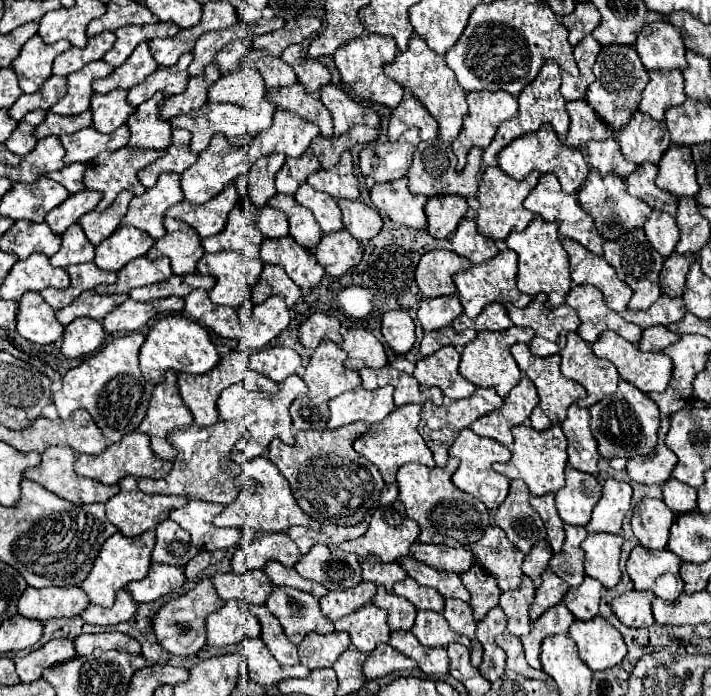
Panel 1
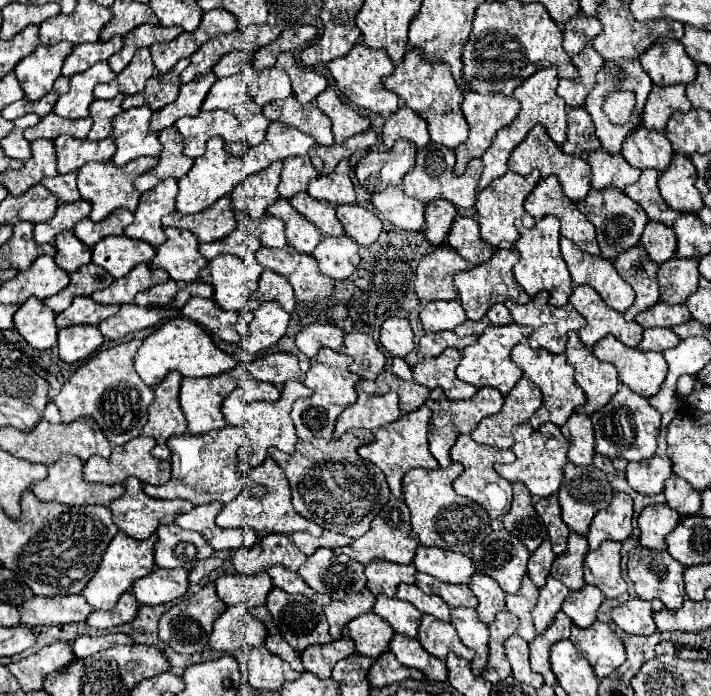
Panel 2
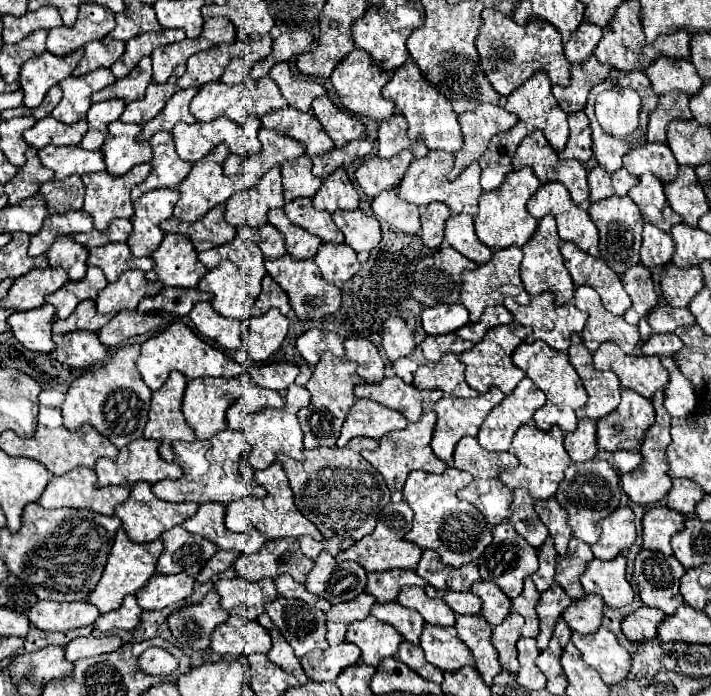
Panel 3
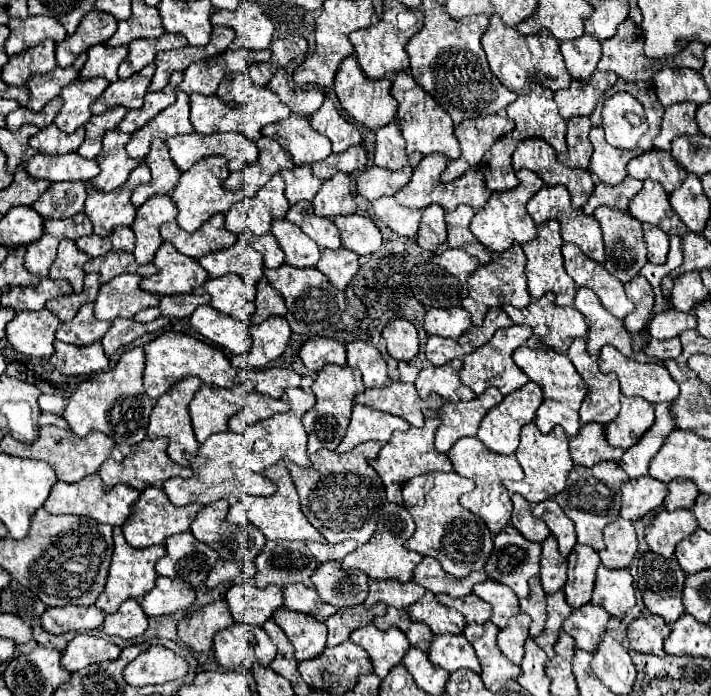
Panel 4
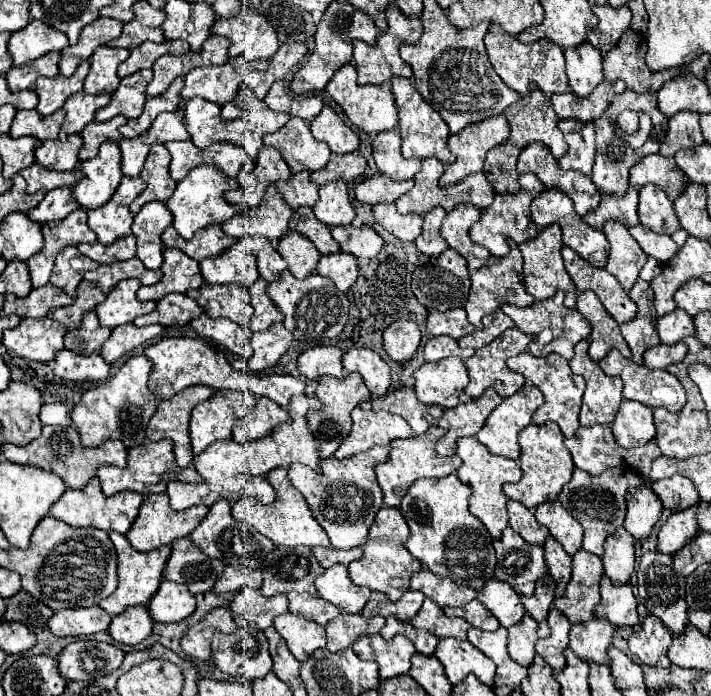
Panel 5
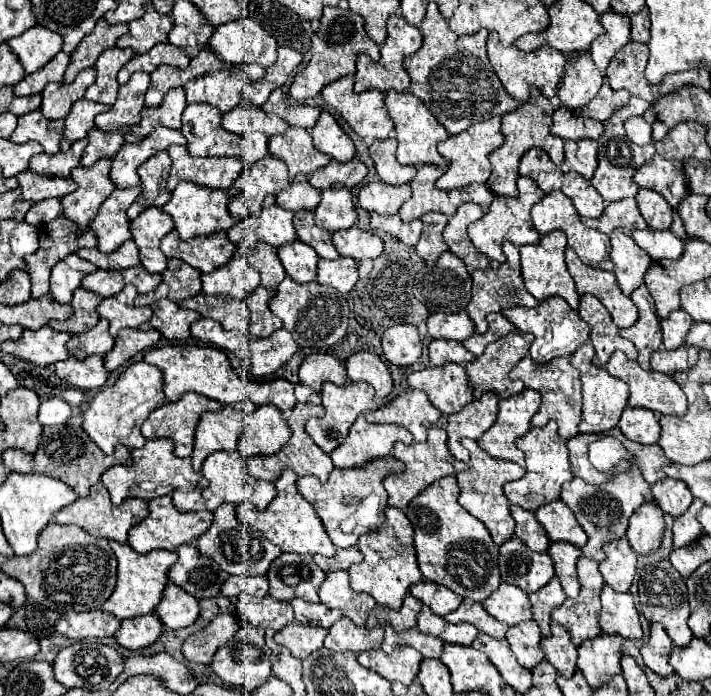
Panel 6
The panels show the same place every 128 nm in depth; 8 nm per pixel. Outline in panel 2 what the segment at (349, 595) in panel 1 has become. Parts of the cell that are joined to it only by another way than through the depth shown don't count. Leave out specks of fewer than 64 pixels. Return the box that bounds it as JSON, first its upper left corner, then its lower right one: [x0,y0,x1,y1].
[324,588,376,638]

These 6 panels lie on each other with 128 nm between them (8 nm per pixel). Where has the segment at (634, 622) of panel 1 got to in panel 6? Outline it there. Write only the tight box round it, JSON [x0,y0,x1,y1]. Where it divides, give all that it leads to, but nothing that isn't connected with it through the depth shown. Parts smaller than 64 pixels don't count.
[640,622,674,676]

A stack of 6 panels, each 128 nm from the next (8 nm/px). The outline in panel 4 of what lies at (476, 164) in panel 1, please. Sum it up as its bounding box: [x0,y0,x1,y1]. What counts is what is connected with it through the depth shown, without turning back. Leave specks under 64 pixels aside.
[394,154,492,212]

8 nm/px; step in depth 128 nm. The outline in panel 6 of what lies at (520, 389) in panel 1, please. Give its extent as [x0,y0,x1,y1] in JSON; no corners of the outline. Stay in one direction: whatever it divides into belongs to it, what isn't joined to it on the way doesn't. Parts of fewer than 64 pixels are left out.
[478,388,540,466]

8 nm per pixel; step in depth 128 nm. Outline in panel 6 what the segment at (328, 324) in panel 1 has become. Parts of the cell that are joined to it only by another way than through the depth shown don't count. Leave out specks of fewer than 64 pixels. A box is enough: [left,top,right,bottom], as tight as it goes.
[298,354,346,392]

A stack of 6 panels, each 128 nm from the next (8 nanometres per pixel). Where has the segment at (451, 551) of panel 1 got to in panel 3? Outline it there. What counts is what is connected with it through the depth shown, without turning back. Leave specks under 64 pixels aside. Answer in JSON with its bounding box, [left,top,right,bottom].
[416,550,480,590]

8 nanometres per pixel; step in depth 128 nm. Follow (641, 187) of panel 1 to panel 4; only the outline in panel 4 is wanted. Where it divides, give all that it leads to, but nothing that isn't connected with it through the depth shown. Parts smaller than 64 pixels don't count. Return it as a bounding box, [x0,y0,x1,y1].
[630,180,688,236]

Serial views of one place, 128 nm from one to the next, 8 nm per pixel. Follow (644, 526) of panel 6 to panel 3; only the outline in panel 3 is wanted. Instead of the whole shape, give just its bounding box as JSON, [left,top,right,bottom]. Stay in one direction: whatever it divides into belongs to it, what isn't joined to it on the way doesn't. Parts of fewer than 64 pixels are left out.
[622,392,672,504]

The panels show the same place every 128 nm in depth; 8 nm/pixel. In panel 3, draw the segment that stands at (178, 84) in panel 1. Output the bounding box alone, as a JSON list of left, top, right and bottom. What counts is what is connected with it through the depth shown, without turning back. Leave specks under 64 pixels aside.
[120,66,186,124]

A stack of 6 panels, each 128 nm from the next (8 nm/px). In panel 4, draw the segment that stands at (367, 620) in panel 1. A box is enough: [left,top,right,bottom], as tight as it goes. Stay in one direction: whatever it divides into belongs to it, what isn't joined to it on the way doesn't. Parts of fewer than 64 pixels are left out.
[350,624,410,678]

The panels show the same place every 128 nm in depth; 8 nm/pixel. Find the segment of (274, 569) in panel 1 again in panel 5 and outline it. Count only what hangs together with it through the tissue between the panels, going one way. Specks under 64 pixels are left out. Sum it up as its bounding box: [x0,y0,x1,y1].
[288,592,338,626]

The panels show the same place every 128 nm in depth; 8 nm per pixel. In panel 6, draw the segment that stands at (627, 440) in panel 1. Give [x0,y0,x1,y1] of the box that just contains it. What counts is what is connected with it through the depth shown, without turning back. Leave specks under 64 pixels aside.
[618,406,660,444]

